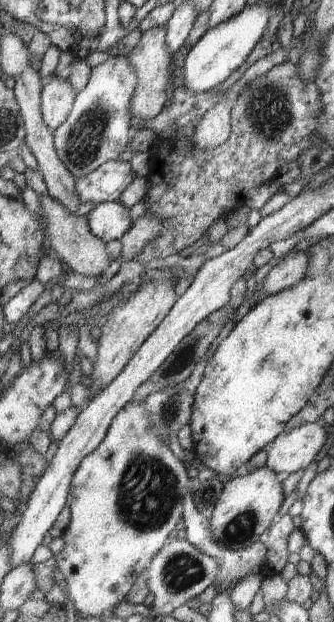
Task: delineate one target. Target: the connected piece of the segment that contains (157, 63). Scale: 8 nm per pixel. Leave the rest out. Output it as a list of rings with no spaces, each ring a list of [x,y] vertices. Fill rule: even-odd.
[[[152,27],[145,31],[140,39],[140,43],[134,47],[134,51],[128,55],[128,63],[132,65],[136,77],[138,77],[138,85],[136,91],[132,95],[132,103],[130,103],[130,113],[138,119],[152,119],[156,117],[165,107],[167,101],[167,85],[168,85],[168,69],[170,69],[170,61],[173,55],[168,53],[168,45],[166,45],[167,27]]]

